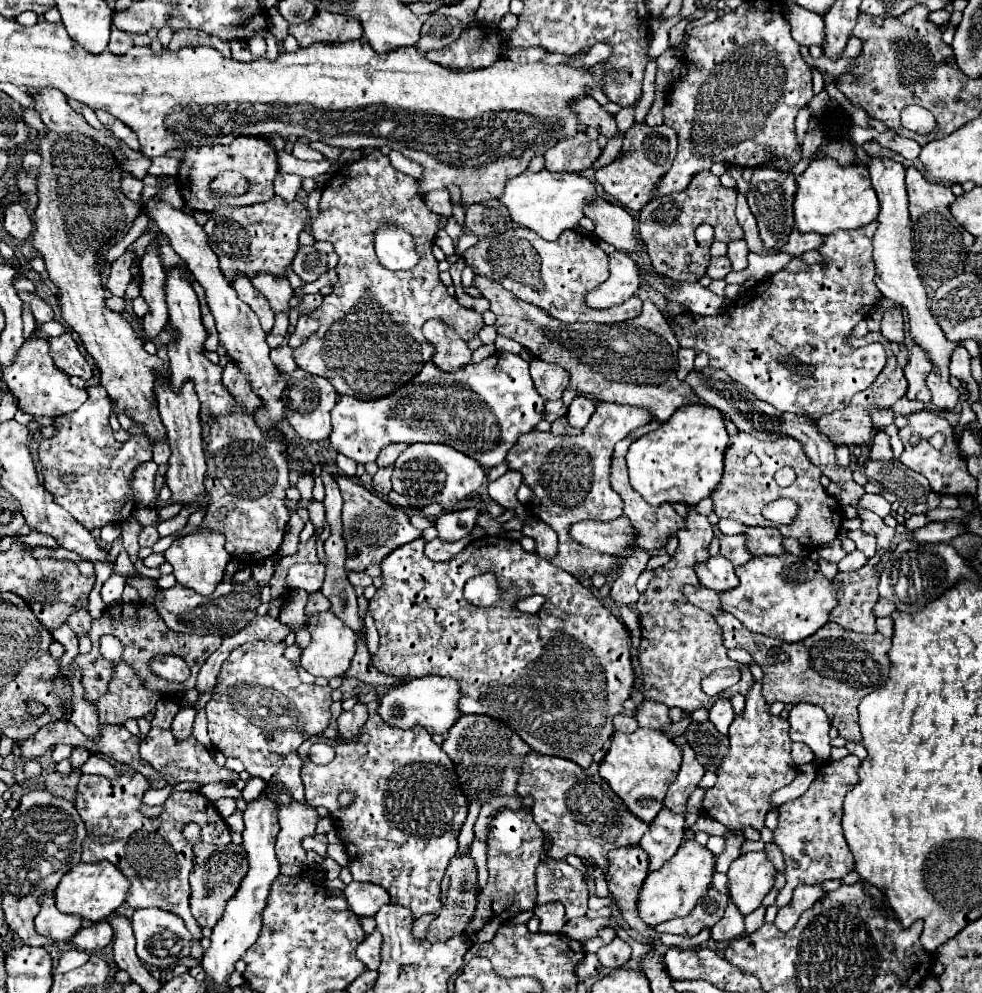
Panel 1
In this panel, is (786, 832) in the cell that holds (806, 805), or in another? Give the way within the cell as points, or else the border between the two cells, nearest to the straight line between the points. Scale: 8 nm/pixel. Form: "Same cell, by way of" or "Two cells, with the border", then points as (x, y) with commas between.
Same cell, by way of (799, 827)

